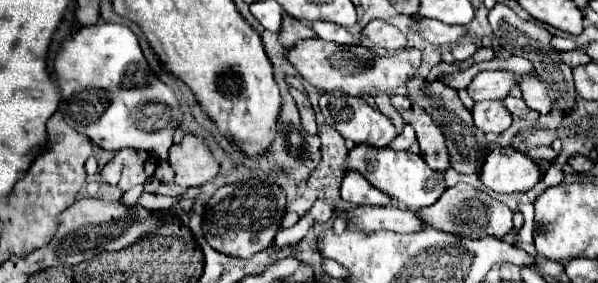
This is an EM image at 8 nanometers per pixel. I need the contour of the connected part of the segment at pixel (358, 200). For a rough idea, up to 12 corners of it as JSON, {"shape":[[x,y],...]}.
{"shape":[[358,171],[342,181],[342,199],[354,205],[384,207],[392,197]]}

